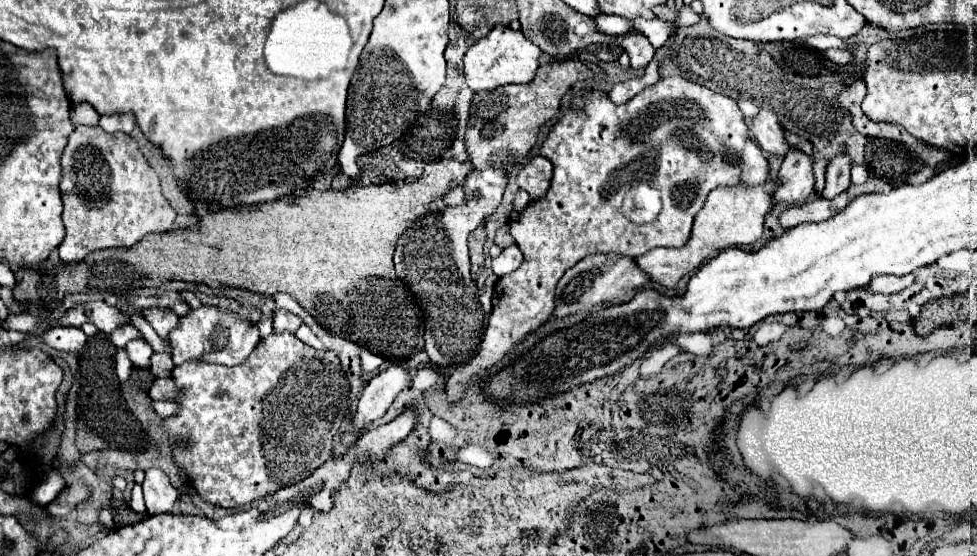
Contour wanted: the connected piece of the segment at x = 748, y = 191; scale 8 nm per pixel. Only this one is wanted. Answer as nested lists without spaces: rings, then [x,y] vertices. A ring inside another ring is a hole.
[[[767,181],[757,187],[737,185],[737,187],[729,187],[729,189],[727,187],[713,189],[707,195],[701,211],[695,215],[693,233],[691,233],[691,239],[687,241],[687,245],[683,245],[679,249],[663,249],[663,247],[653,249],[651,253],[645,253],[635,259],[637,267],[643,273],[647,273],[649,281],[653,281],[661,287],[667,287],[667,289],[675,289],[679,279],[697,271],[705,261],[713,259],[719,251],[723,251],[727,247],[755,243],[763,235],[763,221],[765,221],[765,215],[771,211],[775,187],[777,187],[777,181]]]

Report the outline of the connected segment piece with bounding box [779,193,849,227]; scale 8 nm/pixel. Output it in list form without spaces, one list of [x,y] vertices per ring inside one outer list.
[[[841,193],[839,197],[833,197],[833,199],[823,199],[821,197],[821,199],[785,209],[781,213],[779,221],[781,221],[783,227],[795,227],[795,225],[801,225],[801,223],[819,223],[819,221],[825,221],[825,219],[833,217],[841,209],[845,209],[847,203],[849,203],[847,193]]]

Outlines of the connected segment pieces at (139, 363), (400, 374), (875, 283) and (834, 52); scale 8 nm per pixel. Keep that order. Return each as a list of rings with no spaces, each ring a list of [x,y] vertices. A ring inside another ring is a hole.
[[[139,337],[137,341],[129,341],[125,346],[125,350],[134,366],[138,368],[149,367],[151,355],[154,351],[145,339]]]
[[[389,365],[385,371],[381,371],[377,377],[373,377],[357,403],[357,411],[351,417],[351,425],[355,431],[367,427],[369,423],[373,423],[375,419],[383,417],[387,413],[387,409],[391,407],[395,395],[399,391],[403,391],[405,387],[409,387],[411,383],[411,375],[407,369],[399,367],[399,365]]]
[[[907,275],[907,277],[901,277],[901,279],[873,279],[869,287],[871,287],[875,293],[891,295],[891,293],[897,293],[897,291],[909,287],[911,283],[913,283],[913,277]]]
[[[829,49],[829,51],[825,51],[825,55],[837,65],[847,65],[851,61],[851,53],[845,49]]]

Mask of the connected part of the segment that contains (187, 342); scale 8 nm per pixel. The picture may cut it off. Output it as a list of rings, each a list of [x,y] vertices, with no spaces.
[[[203,305],[193,309],[187,317],[181,317],[179,327],[171,331],[171,347],[173,347],[173,363],[181,365],[185,361],[207,361],[217,365],[241,365],[243,359],[259,343],[259,329],[251,327],[249,321],[237,317],[235,313]]]

